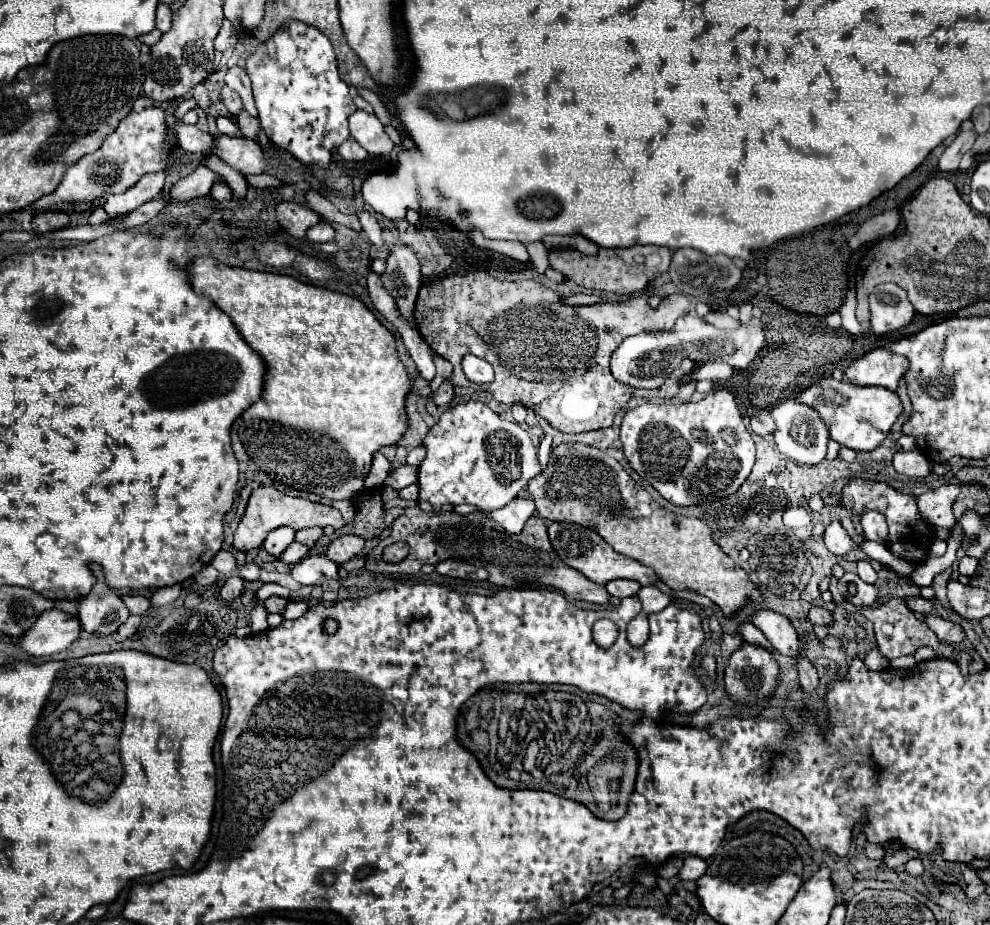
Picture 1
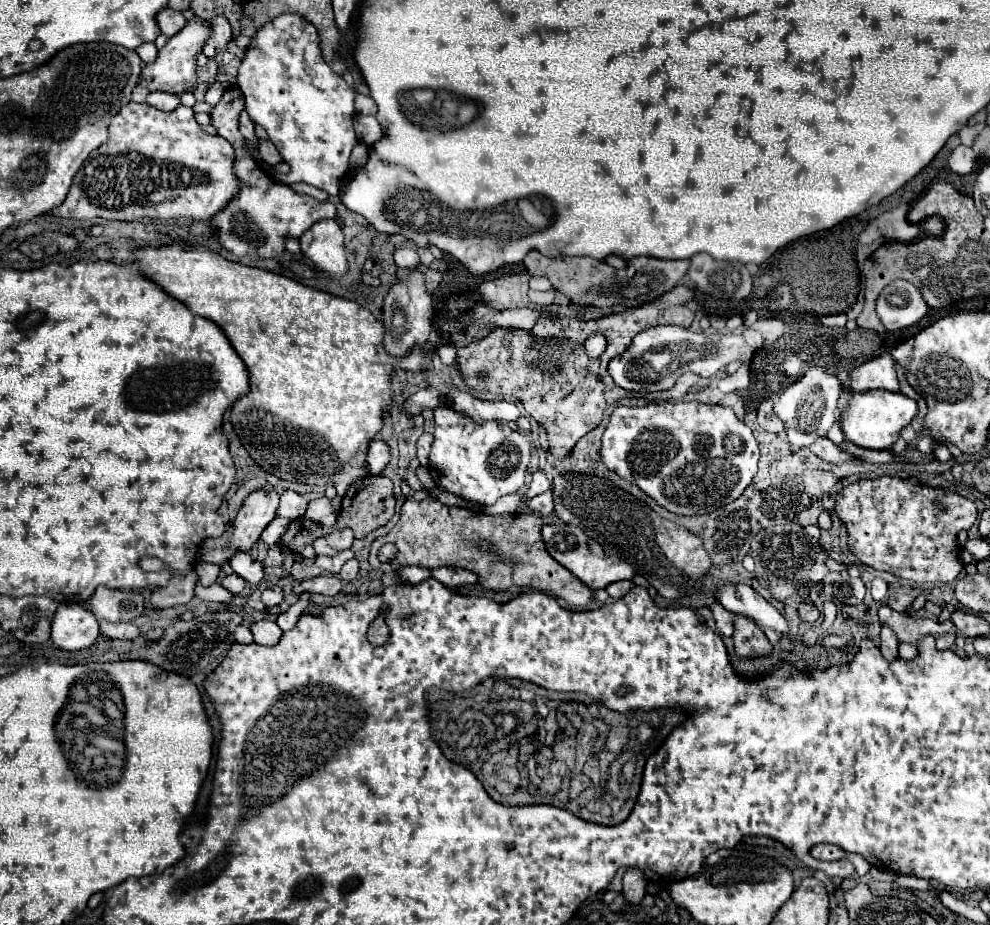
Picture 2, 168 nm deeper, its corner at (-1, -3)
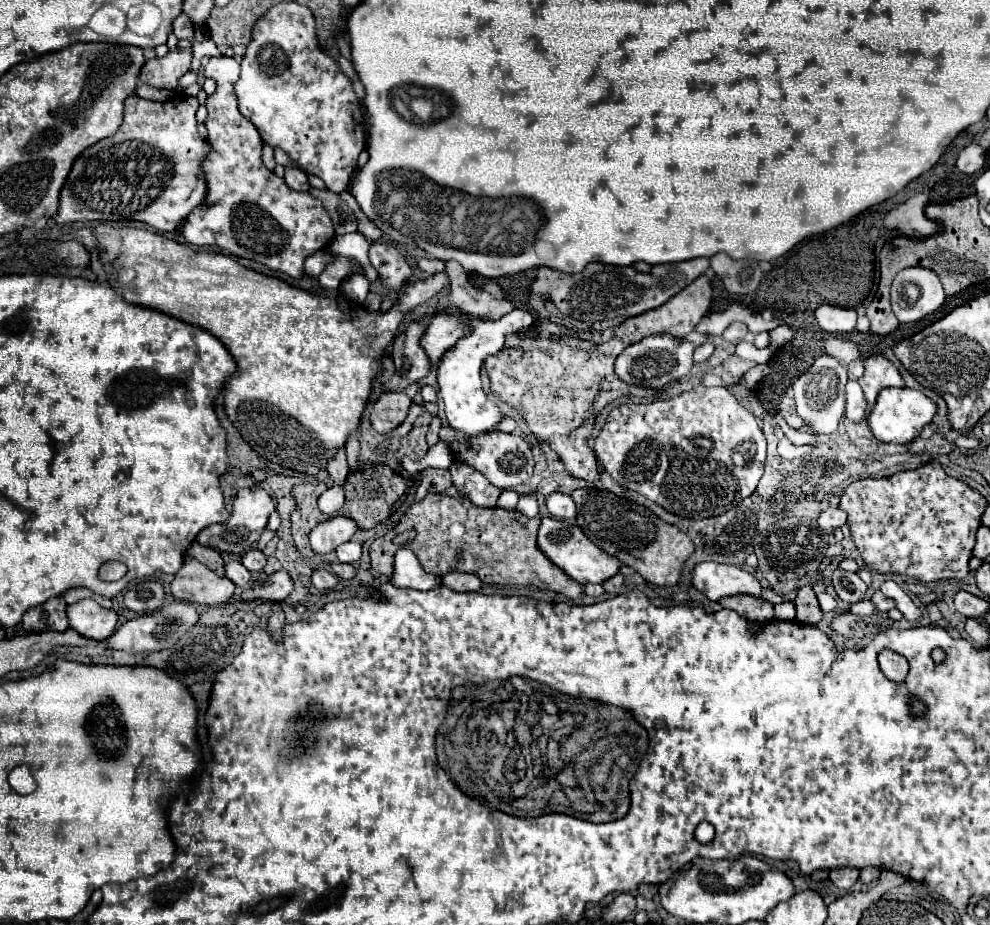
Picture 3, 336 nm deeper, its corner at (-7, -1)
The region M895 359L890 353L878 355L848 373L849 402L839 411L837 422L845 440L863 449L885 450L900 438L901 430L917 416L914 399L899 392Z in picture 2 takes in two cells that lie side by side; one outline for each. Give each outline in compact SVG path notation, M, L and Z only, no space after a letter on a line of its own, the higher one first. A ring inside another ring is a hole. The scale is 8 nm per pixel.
M890 353L878 355L848 373L848 388L856 393L874 389L899 392L900 385L895 366L895 359Z
M874 389L865 393L849 390L849 402L839 411L837 422L845 440L863 449L885 450L900 438L901 430L917 416L918 406L914 399L900 392Z

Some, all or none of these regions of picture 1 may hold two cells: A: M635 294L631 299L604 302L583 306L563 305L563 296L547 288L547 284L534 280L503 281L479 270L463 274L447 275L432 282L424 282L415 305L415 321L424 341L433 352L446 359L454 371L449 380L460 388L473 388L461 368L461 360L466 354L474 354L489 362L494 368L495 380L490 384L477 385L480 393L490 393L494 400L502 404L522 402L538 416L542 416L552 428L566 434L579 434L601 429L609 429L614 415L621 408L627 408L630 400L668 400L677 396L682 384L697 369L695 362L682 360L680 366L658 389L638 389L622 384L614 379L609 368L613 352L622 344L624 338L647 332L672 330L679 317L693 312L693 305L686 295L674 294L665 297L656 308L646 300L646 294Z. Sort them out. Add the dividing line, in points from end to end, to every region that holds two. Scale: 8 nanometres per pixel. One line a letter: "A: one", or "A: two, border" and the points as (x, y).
A: one

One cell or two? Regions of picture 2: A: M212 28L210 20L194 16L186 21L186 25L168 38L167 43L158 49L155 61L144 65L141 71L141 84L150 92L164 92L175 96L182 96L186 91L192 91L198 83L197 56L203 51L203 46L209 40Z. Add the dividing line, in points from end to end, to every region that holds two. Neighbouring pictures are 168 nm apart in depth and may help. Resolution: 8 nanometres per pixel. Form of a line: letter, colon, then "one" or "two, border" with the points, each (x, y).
A: one

